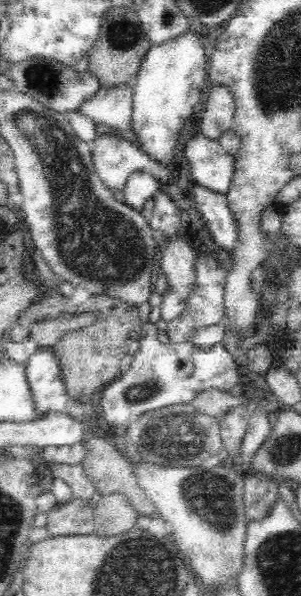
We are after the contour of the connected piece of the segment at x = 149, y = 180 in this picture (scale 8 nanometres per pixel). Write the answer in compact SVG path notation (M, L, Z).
M136 170L130 178L128 178L128 184L126 184L126 190L124 194L120 196L120 200L136 210L136 212L142 212L144 210L144 204L146 200L152 200L154 194L158 194L158 190L162 190L162 186L158 184L158 180L146 172L146 170Z

